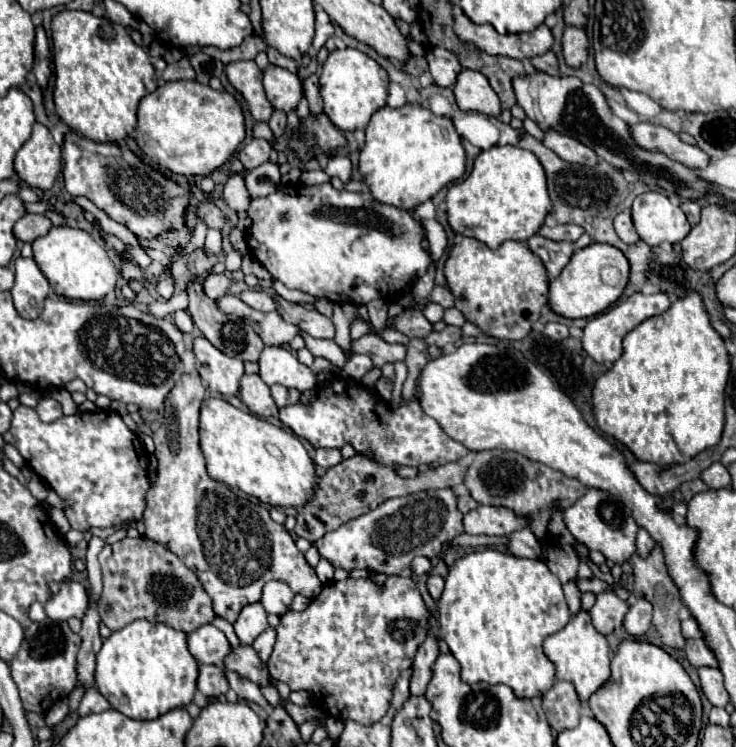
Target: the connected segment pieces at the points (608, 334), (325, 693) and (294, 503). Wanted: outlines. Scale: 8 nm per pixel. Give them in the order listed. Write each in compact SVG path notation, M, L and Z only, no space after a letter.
M633 293L631 297L627 297L623 303L607 309L605 313L599 313L595 317L589 319L589 323L585 325L583 329L583 349L597 361L597 363L615 363L621 355L623 355L623 337L633 331L639 323L643 323L645 319L649 317L655 317L655 315L661 315L665 313L667 309L671 307L671 301L665 293L651 293L651 295L645 295L645 293Z
M391 575L383 587L377 587L369 579L349 577L345 581L327 583L305 611L287 611L275 631L277 641L267 663L275 681L287 683L291 691L307 691L311 703L321 711L329 711L325 713L329 717L373 725L387 713L395 679L403 669L413 665L415 651L423 635L427 635L427 605L413 579Z
M207 397L201 403L201 425L199 425L199 435L201 435L201 449L207 459L207 471L213 479L237 487L243 493L259 499L265 505L273 507L303 507L307 505L317 489L317 473L315 473L315 463L309 457L307 449L299 441L299 437L285 427L271 425L269 421L241 411L227 403L225 399L217 397Z

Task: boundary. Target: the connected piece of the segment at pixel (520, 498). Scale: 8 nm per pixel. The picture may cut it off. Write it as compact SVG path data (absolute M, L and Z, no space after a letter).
M499 449L475 453L475 461L465 473L465 487L469 489L471 497L477 503L503 505L513 509L517 515L531 517L529 527L543 541L549 541L547 523L553 513L553 503L559 501L561 507L567 509L571 503L575 503L575 499L583 497L587 491L587 487L581 481L571 479L561 471L555 471L539 461L531 461L515 451L499 451Z

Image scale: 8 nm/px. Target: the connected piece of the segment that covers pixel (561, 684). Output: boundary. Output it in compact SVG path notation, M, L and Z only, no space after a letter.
M557 681L545 695L543 695L543 711L553 731L571 729L579 723L581 703L575 695L575 689L567 681Z

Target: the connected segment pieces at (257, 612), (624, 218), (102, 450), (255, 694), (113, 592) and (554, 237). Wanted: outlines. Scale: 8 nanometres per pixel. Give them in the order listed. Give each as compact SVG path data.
M251 603L249 607L243 607L233 627L241 647L253 645L253 641L267 629L267 611L261 607L261 603Z
M625 209L615 217L615 231L617 231L619 239L625 243L637 243L639 241L639 235L637 235L633 221L631 221L631 209Z
M19 405L13 411L11 421L11 435L15 437L15 447L21 453L21 457L33 467L37 475L41 475L47 485L65 501L63 511L69 519L71 527L77 531L89 531L91 529L91 517L89 513L71 513L71 497L87 497L83 503L97 503L97 525L117 527L127 521L139 521L145 509L145 493L149 489L149 477L147 477L147 453L143 449L143 443L139 437L123 423L123 419L107 409L107 411L95 411L95 413L75 413L69 417L59 417L53 423L43 423L37 413L31 407Z
M223 669L223 673L225 673L225 679L229 681L229 687L231 687L241 699L259 703L261 707L269 707L269 703L265 701L265 697L263 697L261 691L259 691L259 685L255 685L255 683L251 683L249 679L243 679L241 675L235 675L233 671L227 671L227 669Z
M125 537L103 547L99 553L99 565L103 575L99 615L111 631L121 629L135 619L147 619L151 623L165 623L183 633L191 633L197 627L211 623L215 617L211 599L203 591L197 575L161 543L147 537Z
M543 225L539 229L539 235L547 237L551 241L571 241L571 243L575 243L583 235L583 229L575 227L575 225L555 225L555 227Z

